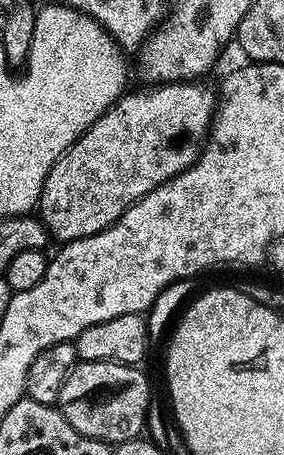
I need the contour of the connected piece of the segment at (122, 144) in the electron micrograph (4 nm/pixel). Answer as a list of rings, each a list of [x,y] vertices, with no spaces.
[[[174,81],[170,85],[142,87],[139,93],[123,92],[118,102],[104,111],[104,115],[100,115],[100,119],[96,119],[96,123],[92,123],[92,127],[88,127],[88,131],[84,131],[84,135],[80,135],[80,139],[76,139],[60,159],[56,159],[52,171],[48,171],[44,179],[36,210],[55,242],[84,239],[104,231],[116,223],[116,219],[120,219],[120,215],[124,215],[134,202],[194,165],[206,144],[216,108],[215,90],[213,93],[202,84],[206,83]]]

